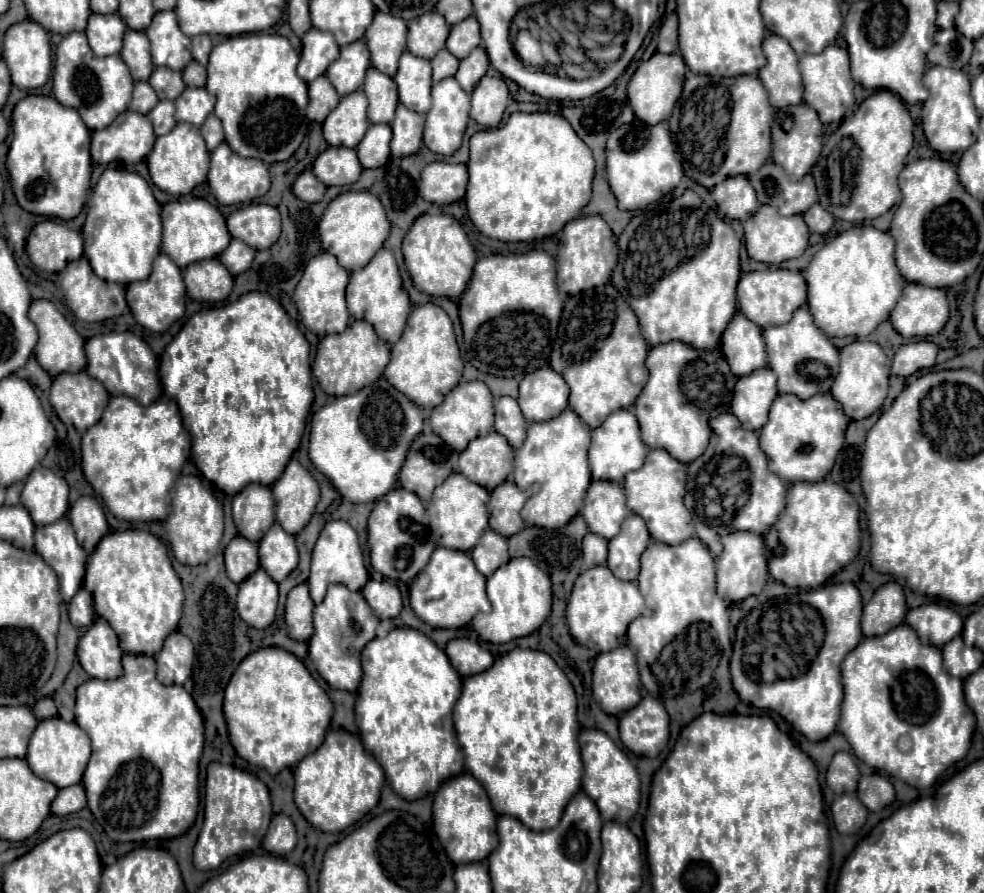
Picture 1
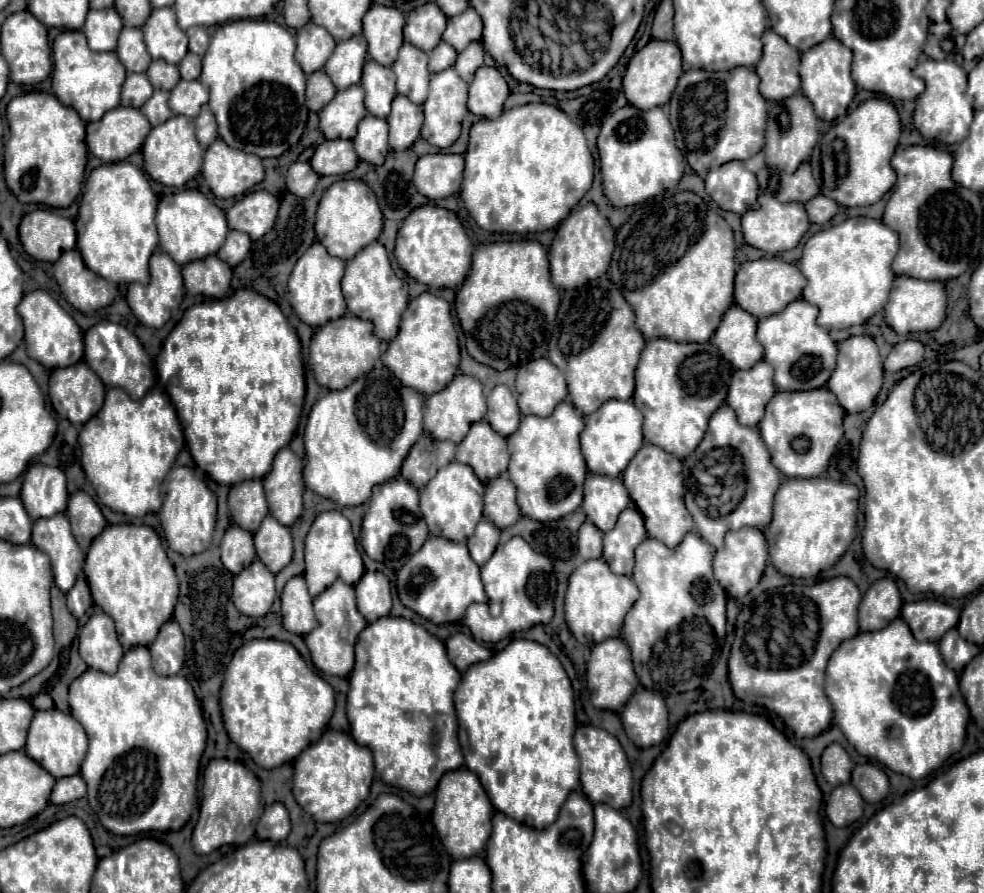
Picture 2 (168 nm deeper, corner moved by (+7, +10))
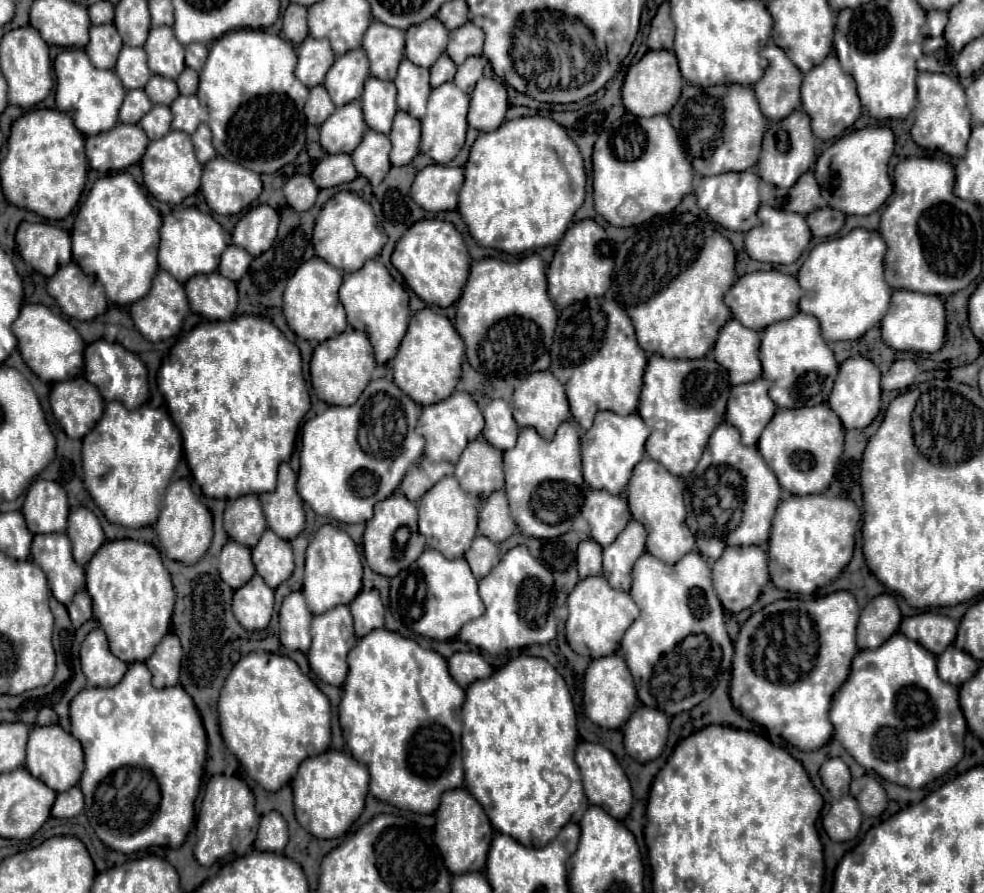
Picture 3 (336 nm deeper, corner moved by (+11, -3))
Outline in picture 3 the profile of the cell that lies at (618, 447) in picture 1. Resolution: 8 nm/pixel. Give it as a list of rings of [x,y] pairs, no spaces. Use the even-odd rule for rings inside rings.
[[[601,411],[595,423],[581,437],[581,457],[583,457],[583,477],[591,489],[605,489],[609,493],[621,495],[627,489],[633,467],[643,459],[645,441],[649,437],[649,427],[641,421],[637,413],[617,415],[613,411]]]

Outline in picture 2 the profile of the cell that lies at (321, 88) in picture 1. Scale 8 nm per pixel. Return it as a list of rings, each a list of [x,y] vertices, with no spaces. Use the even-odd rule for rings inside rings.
[[[317,70],[307,76],[307,100],[305,106],[313,112],[319,112],[333,96],[335,96],[335,86],[329,80],[329,76],[323,70]]]

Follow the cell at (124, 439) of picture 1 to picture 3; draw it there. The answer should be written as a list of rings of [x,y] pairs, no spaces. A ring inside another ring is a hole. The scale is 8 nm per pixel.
[[[111,401],[105,405],[101,421],[83,439],[83,481],[111,523],[123,527],[153,525],[161,495],[181,455],[181,433],[167,411],[147,405],[129,411],[123,403]]]

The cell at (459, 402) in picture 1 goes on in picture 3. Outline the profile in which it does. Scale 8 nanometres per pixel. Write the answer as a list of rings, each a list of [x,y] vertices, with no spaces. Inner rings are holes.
[[[455,391],[449,399],[439,401],[435,405],[429,405],[423,409],[419,423],[417,423],[417,433],[425,439],[425,457],[429,461],[447,461],[447,463],[457,463],[465,445],[483,431],[485,421],[477,403],[471,399],[469,393],[459,393]]]

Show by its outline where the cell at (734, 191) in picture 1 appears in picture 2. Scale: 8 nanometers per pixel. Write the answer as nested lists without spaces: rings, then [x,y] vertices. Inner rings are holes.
[[[733,160],[717,170],[711,170],[705,178],[707,194],[723,210],[743,214],[757,206],[757,180],[755,174],[745,170],[743,162]]]

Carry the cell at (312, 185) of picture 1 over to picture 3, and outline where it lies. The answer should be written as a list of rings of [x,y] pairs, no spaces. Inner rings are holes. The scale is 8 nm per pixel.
[[[293,175],[285,187],[283,187],[287,203],[295,211],[309,211],[317,199],[317,185],[313,185],[313,179],[309,175]]]

